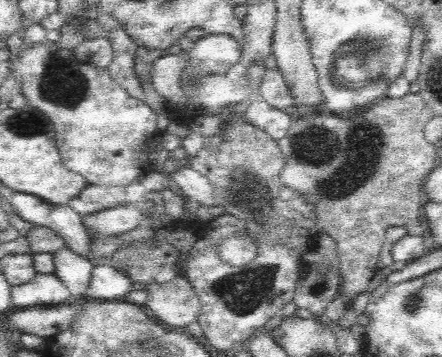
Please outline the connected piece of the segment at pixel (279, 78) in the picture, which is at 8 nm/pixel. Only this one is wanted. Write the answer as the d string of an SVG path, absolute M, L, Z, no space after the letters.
M265 69L264 79L260 81L258 91L262 100L277 110L292 112L294 108L294 96L290 87L286 84L283 74L276 69Z

